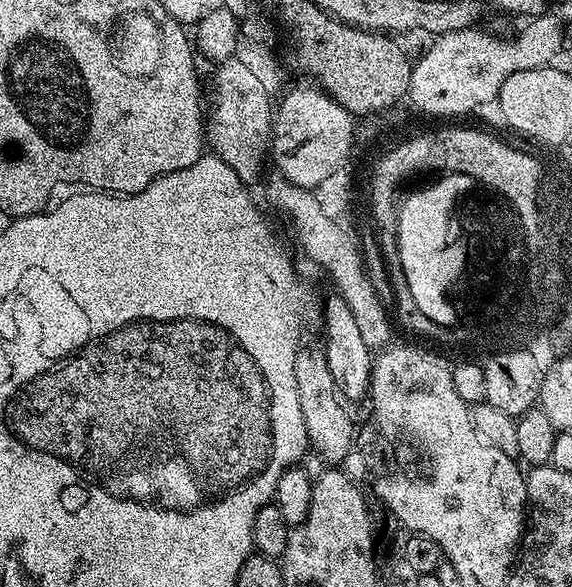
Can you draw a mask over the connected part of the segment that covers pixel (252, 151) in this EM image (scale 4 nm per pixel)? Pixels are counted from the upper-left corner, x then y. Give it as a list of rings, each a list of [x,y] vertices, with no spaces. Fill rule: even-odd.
[[[232,56],[222,63],[220,70],[219,88],[213,96],[213,108],[209,110],[207,120],[207,140],[214,148],[214,155],[235,170],[244,183],[252,184],[259,174],[261,158],[265,158],[269,150],[270,136],[273,132],[273,106],[271,110],[270,93],[265,91],[256,74],[251,70],[246,59]]]

